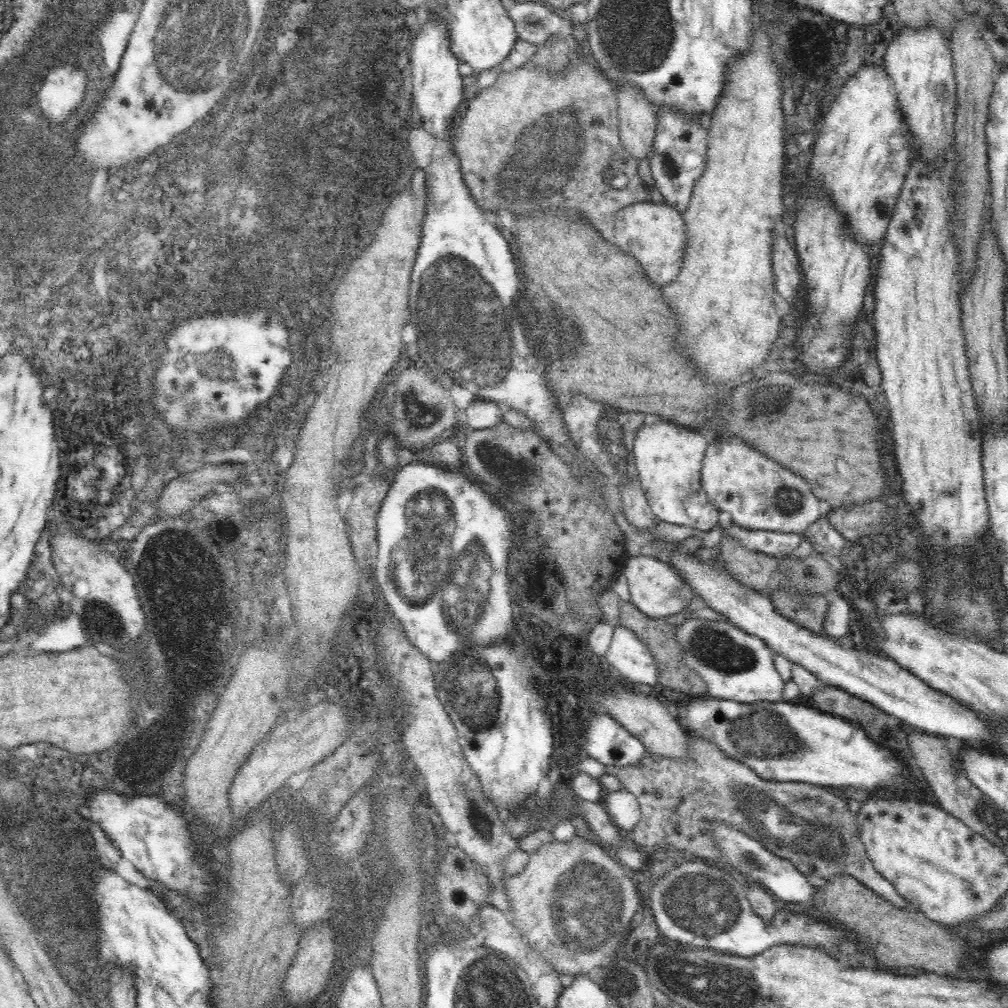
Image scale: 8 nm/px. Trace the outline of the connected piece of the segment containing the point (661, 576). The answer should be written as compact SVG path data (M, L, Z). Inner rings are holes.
M638 555L628 557L624 574L627 579L631 602L644 614L652 618L667 617L678 614L687 608L690 600L697 597L690 585L680 577L680 573L670 567L666 561L656 558L654 555Z

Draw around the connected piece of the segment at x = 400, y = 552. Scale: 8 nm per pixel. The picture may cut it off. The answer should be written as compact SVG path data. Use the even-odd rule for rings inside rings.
M415 460L402 468L399 468L392 474L393 483L384 496L382 506L377 514L378 522L378 554L374 574L377 576L380 590L385 598L386 608L389 609L398 621L405 628L406 636L412 645L420 649L430 662L440 664L444 660L448 660L454 651L464 645L470 649L478 647L487 647L492 643L504 643L511 639L517 631L514 628L514 615L512 615L512 600L510 600L510 592L508 592L508 554L510 554L513 534L512 522L510 514L505 508L500 508L497 502L493 502L492 497L484 492L482 487L478 486L472 480L469 480L466 473L460 469L456 471L448 471L442 465L433 463L428 460Z

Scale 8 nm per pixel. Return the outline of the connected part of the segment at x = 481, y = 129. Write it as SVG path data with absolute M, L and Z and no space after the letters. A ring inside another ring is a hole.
M574 46L571 56L572 62L566 66L566 71L560 73L550 73L550 71L534 68L530 64L516 69L513 72L507 70L501 72L495 80L492 81L489 87L482 89L476 98L473 98L466 110L466 116L462 118L460 125L454 130L454 136L451 138L451 146L458 157L461 164L461 171L464 182L472 193L474 199L480 205L482 210L486 212L498 212L498 210L514 210L520 214L532 214L534 210L543 210L551 208L563 208L563 210L577 210L579 218L587 220L601 234L604 240L613 241L613 232L615 229L616 213L623 207L635 202L644 202L648 200L648 195L645 191L644 183L638 176L638 160L636 160L628 151L624 150L619 139L619 115L617 114L618 102L616 80L608 79L598 66L596 60L591 54L588 54L585 47ZM622 172L628 177L627 187L625 189L614 189L612 186L604 184L606 176L613 177L615 174Z

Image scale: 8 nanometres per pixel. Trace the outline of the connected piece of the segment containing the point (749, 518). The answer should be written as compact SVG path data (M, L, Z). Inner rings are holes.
M740 438L716 440L707 446L701 470L702 489L721 512L732 515L734 524L751 532L773 531L804 535L825 506L811 492L805 478L766 458Z

